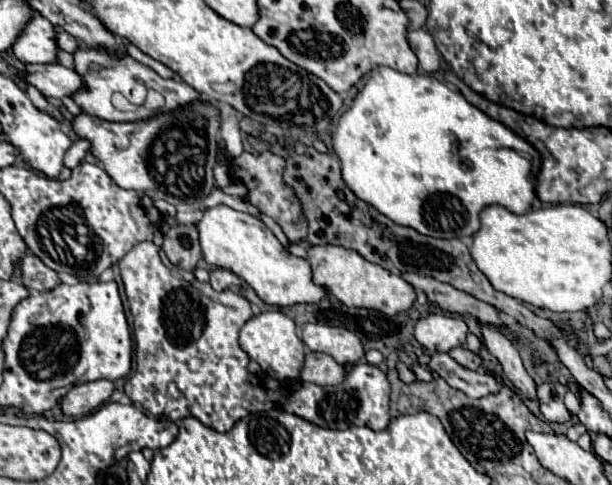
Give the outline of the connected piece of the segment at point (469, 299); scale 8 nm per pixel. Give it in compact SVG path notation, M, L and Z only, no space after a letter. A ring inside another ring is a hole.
M402 274L402 276L416 290L426 292L430 302L440 304L444 310L448 310L452 314L472 314L480 322L488 322L492 326L504 326L500 310L474 298L472 294L466 294L466 292L462 292L450 284L438 282L436 278L430 278L430 276L420 276L420 274Z

